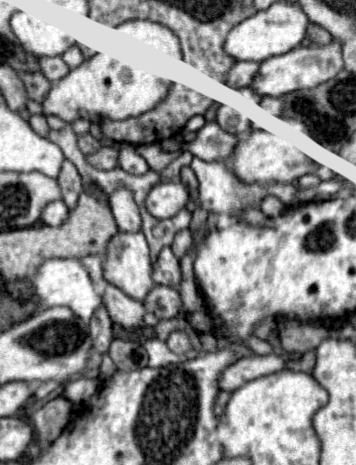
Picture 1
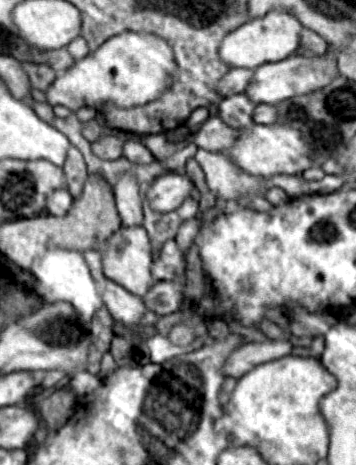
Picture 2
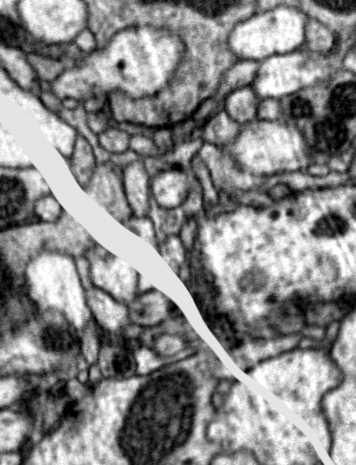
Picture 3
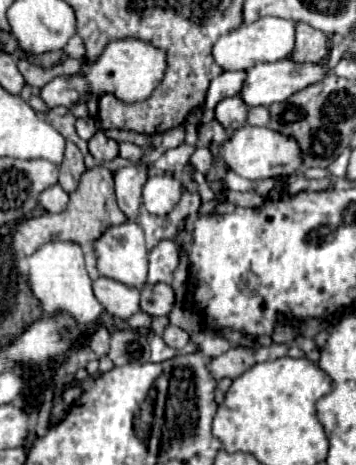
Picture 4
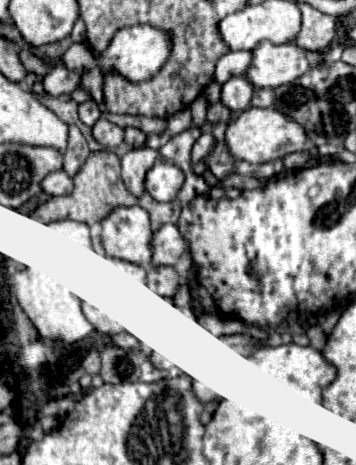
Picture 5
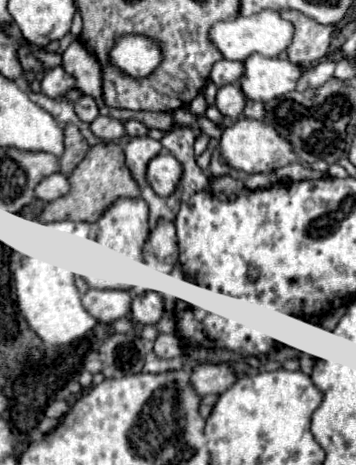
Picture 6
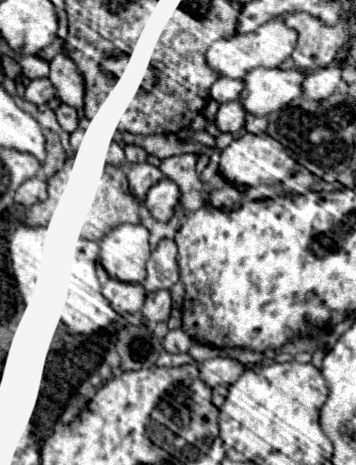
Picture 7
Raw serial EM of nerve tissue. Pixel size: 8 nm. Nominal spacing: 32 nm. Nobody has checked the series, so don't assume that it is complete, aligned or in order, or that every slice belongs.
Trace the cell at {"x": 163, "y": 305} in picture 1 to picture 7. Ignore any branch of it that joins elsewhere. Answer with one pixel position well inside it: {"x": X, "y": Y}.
{"x": 157, "y": 307}

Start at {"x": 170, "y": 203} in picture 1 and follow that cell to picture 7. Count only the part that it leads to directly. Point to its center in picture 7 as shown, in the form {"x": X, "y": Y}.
{"x": 163, "y": 200}

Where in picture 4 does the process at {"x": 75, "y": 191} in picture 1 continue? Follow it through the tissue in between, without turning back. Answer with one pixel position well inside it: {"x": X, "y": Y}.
{"x": 73, "y": 167}

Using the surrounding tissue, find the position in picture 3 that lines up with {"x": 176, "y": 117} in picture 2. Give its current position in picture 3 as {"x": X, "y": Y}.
{"x": 185, "y": 109}

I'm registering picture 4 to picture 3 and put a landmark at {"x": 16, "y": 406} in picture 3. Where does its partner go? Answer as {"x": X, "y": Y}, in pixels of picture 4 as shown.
{"x": 20, "y": 402}

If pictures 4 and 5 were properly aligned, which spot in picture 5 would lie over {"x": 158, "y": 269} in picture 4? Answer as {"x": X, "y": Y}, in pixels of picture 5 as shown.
{"x": 166, "y": 252}

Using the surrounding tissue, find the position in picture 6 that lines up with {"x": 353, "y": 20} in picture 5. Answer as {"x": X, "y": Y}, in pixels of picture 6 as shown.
{"x": 347, "y": 31}

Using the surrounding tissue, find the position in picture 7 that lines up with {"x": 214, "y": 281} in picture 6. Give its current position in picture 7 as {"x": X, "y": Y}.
{"x": 215, "y": 291}

